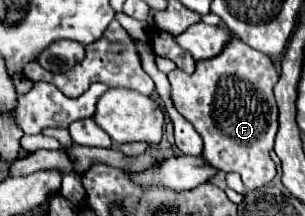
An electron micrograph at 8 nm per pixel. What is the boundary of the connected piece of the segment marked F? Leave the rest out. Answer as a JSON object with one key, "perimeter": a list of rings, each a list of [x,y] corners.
{"perimeter":[[[231,38],[223,54],[215,56],[215,60],[197,62],[197,70],[191,76],[175,68],[167,78],[177,112],[187,118],[203,138],[203,158],[223,172],[237,172],[247,190],[269,184],[275,176],[275,162],[269,152],[277,134],[273,86],[279,78],[273,62],[239,38]]]}

